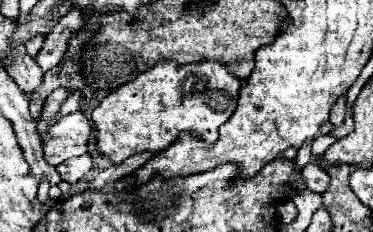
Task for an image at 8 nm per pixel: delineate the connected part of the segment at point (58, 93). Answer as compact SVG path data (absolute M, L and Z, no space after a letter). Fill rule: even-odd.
M60 87L48 95L48 99L46 99L44 107L42 107L42 113L40 113L40 117L38 117L38 125L36 125L36 131L38 131L40 139L42 139L42 135L46 135L46 131L54 125L56 115L60 113L60 107L62 107L62 103L66 101L66 97L68 97L68 89L60 89Z

